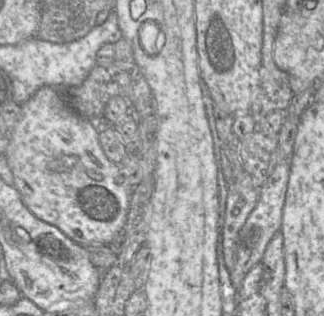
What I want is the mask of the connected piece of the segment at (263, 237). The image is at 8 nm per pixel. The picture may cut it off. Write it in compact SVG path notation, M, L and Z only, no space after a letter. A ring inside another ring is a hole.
M277 163L270 177L260 188L257 204L239 233L235 263L230 271L231 280L235 285L241 284L247 273L260 262L268 243L281 230L289 176L290 163Z

